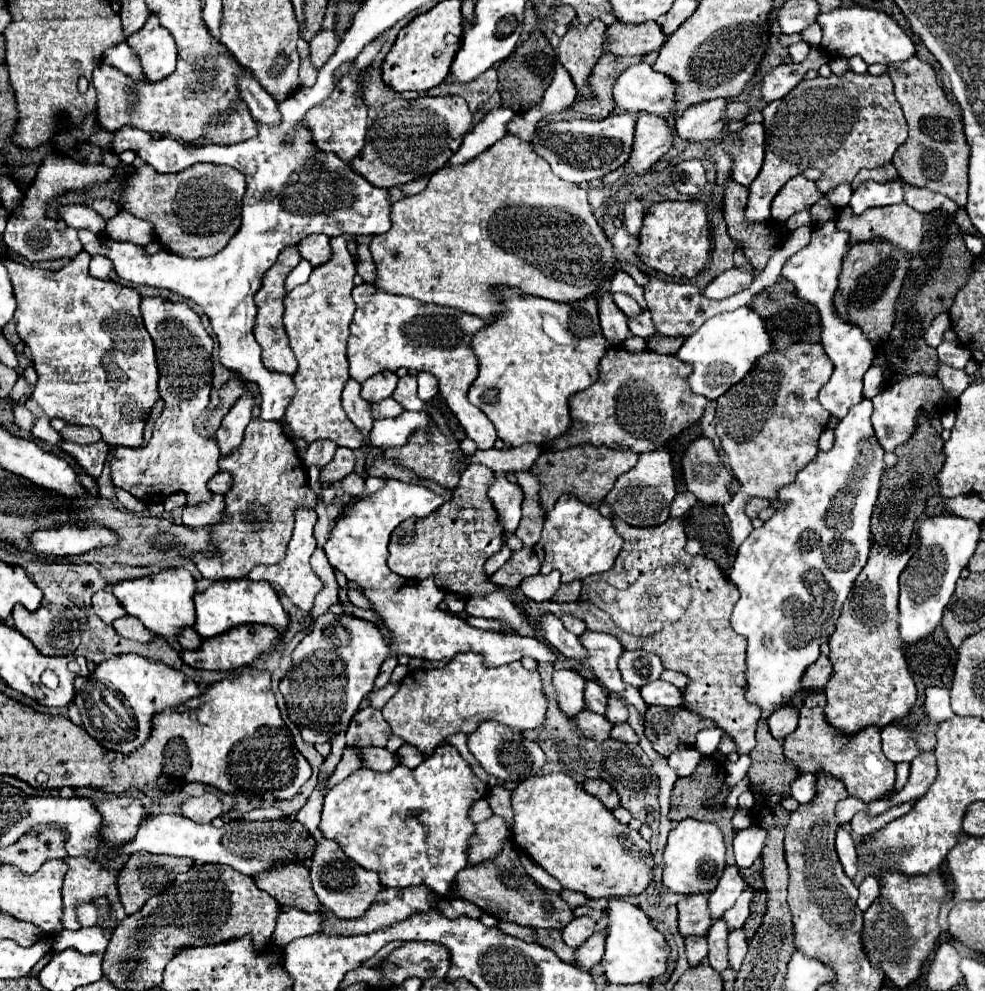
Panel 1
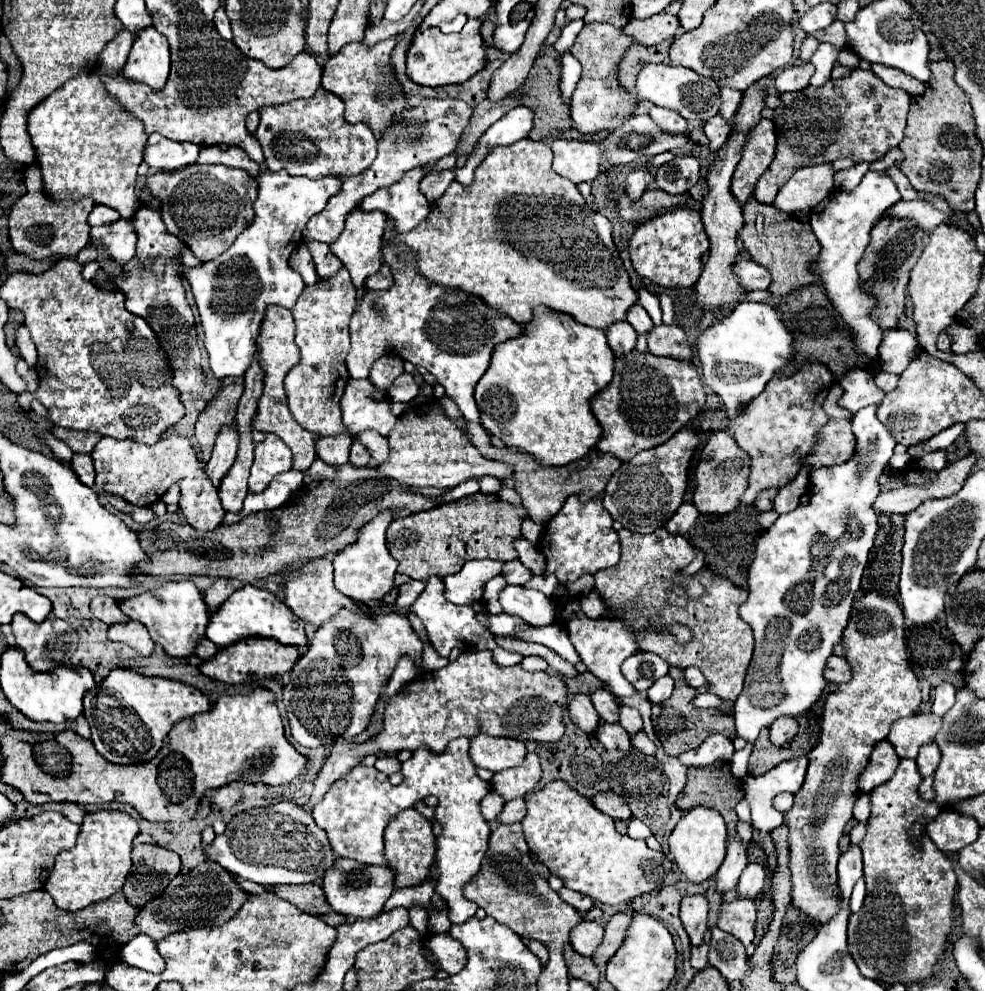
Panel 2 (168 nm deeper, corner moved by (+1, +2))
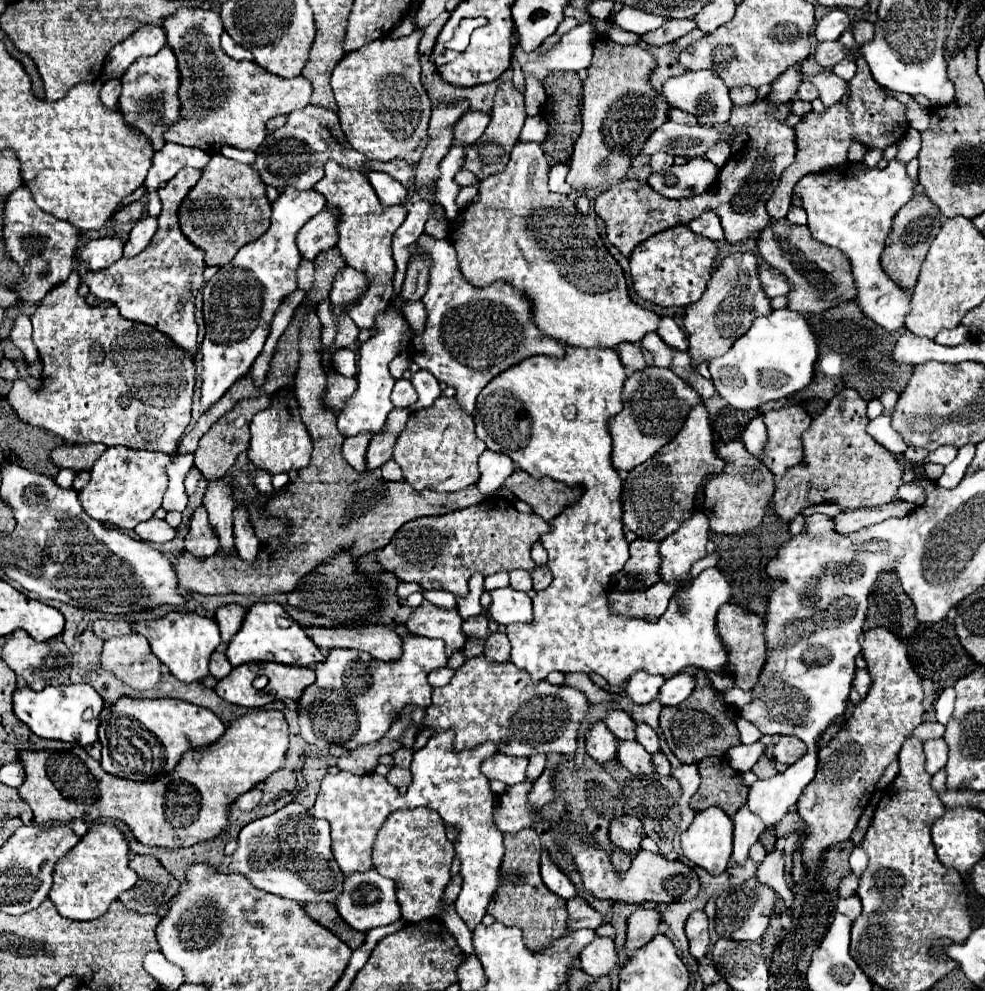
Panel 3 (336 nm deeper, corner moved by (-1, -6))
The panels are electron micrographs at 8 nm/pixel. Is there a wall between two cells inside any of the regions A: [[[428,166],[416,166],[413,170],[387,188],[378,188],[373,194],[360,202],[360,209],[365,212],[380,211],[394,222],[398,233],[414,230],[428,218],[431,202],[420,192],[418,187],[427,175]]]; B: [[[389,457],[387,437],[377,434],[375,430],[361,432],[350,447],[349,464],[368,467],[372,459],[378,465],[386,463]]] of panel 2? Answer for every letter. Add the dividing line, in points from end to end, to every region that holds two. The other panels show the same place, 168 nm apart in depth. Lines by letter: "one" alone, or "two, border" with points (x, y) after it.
A: one
B: two, border (356, 439), (368, 450), (371, 459)

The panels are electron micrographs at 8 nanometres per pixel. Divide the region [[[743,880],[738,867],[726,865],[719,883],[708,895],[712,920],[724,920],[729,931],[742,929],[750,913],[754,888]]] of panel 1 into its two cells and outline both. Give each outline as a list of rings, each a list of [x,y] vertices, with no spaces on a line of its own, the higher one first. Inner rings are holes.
[[[726,865],[719,883],[708,895],[708,909],[713,921],[722,919],[725,912],[735,905],[743,890],[746,890],[747,885],[743,880],[738,867]]]
[[[747,886],[746,890],[743,890],[743,893],[735,901],[735,905],[722,916],[722,920],[725,921],[729,931],[743,928],[748,920],[753,893],[754,888]]]

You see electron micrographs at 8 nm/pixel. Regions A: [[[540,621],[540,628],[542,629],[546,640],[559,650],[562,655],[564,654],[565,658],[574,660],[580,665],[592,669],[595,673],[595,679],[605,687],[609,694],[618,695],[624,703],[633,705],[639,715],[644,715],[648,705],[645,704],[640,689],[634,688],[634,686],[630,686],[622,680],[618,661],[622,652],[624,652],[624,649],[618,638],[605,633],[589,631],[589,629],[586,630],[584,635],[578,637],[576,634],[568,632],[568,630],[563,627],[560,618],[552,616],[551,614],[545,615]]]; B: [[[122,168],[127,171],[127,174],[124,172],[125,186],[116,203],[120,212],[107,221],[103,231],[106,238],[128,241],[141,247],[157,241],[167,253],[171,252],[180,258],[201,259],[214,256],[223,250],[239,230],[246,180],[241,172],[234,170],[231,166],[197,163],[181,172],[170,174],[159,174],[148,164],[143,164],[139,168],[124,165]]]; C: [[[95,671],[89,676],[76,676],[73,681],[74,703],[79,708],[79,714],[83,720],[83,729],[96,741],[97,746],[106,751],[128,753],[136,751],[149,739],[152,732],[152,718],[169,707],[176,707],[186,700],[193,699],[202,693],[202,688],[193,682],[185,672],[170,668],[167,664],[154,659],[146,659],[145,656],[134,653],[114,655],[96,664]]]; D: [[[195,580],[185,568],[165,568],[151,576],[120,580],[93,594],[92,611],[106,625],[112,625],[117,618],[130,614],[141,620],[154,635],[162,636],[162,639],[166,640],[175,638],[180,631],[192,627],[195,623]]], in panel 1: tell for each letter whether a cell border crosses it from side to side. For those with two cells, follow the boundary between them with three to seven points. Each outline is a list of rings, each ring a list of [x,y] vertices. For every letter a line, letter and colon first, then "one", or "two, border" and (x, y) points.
A: two, border (579, 637), (578, 640), (586, 653), (584, 664)
B: two, border (120, 211), (126, 211), (148, 221), (153, 227), (154, 240)
C: one
D: two, border (109, 588), (118, 601), (127, 613)

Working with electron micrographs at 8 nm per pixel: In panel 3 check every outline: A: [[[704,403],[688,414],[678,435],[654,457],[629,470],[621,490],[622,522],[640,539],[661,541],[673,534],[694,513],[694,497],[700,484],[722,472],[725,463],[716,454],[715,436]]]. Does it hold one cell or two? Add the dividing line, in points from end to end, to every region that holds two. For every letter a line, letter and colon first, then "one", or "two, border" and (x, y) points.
A: one

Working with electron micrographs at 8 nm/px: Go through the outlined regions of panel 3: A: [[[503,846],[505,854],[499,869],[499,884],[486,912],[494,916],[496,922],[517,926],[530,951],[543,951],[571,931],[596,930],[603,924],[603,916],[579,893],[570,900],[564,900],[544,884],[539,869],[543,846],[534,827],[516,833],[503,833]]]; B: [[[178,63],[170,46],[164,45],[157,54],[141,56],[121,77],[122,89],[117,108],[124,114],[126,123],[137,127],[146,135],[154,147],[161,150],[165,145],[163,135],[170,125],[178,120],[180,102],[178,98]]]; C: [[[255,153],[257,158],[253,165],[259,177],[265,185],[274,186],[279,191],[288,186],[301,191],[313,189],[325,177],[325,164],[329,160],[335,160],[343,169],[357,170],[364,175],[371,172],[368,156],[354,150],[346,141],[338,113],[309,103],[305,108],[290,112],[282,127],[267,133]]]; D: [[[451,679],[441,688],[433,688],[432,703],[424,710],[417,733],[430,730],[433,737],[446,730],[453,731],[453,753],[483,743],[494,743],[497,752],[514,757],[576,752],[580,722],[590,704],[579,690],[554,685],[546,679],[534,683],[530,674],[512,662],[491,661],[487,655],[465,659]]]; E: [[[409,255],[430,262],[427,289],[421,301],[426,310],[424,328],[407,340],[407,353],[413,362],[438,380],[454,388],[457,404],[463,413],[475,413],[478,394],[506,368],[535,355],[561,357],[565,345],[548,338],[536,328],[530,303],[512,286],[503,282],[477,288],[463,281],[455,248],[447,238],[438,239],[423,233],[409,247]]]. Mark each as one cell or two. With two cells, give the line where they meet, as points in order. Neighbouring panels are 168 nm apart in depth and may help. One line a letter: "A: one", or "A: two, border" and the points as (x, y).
A: two, border (567, 900), (565, 902), (568, 914), (567, 925), (571, 930)
B: one
C: one
D: one
E: one

